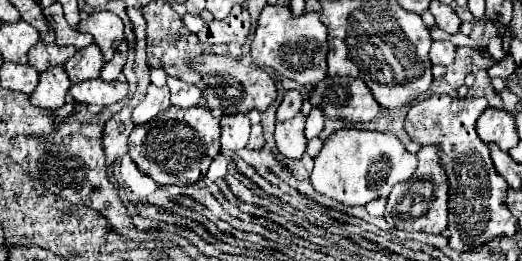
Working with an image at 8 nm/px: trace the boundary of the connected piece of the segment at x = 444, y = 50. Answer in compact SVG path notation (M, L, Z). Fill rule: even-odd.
M432 42L430 48L430 62L448 66L454 62L454 44L452 42Z

